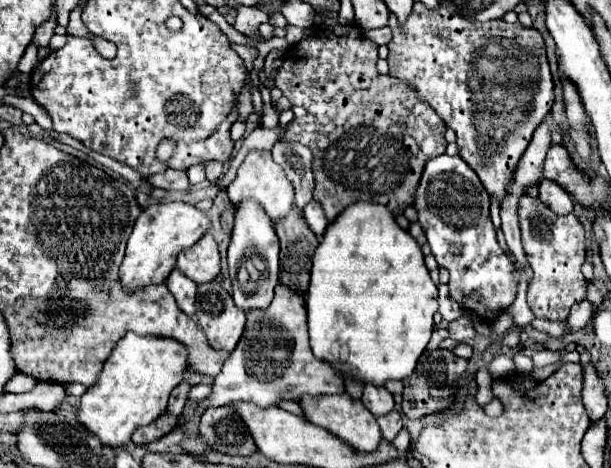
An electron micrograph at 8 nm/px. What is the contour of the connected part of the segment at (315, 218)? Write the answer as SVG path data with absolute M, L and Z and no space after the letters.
M311 201L311 203L303 209L303 217L305 217L309 229L315 233L315 237L321 239L323 233L325 233L325 229L327 229L327 225L329 225L327 219L325 219L325 213L323 213L323 209L321 209L321 205L317 205L317 201Z

